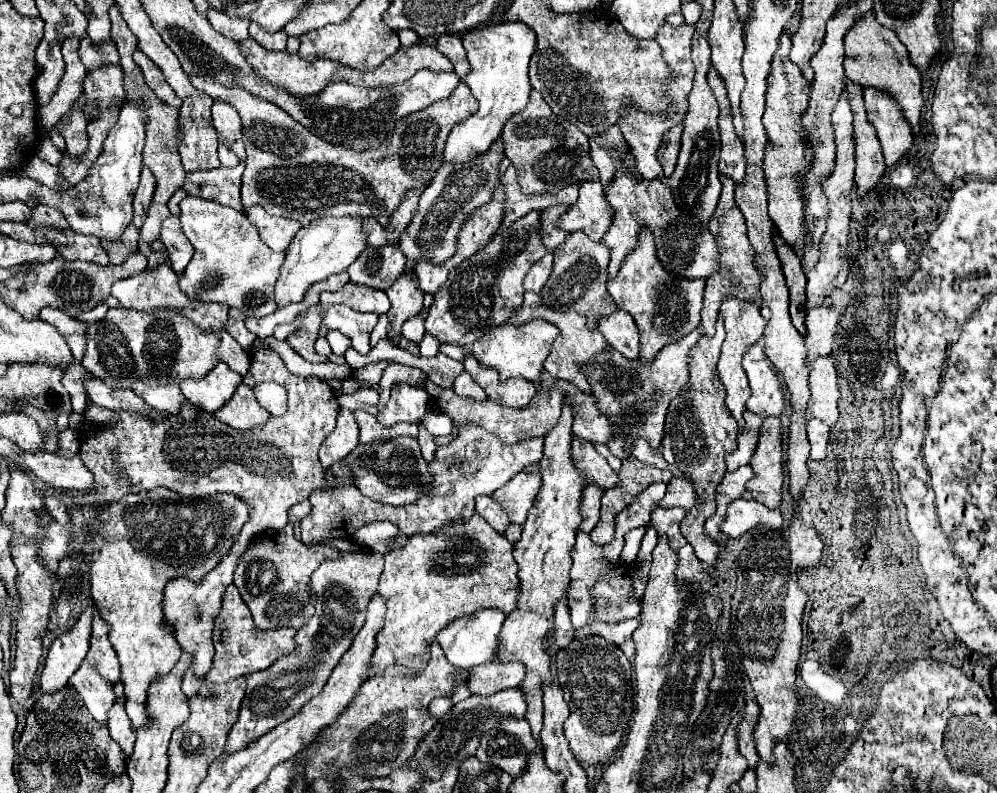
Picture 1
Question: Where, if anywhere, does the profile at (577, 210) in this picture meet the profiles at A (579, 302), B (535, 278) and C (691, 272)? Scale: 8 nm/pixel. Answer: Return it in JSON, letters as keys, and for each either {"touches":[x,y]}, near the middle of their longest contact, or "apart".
{"A":{"touches":[586,234]},"B":"apart","C":{"touches":[612,212]}}

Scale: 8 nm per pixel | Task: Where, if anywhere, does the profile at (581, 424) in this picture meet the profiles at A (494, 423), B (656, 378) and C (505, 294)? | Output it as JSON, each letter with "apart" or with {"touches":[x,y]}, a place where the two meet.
{"A":{"touches":[563,389]},"B":{"touches":[604,412]},"C":"apart"}

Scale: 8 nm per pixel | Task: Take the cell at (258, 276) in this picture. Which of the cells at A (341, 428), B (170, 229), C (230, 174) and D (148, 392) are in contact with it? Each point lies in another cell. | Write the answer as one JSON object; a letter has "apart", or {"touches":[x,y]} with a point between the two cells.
{"A":"apart","B":{"touches":[189,243]},"C":{"touches":[216,202]},"D":"apart"}

